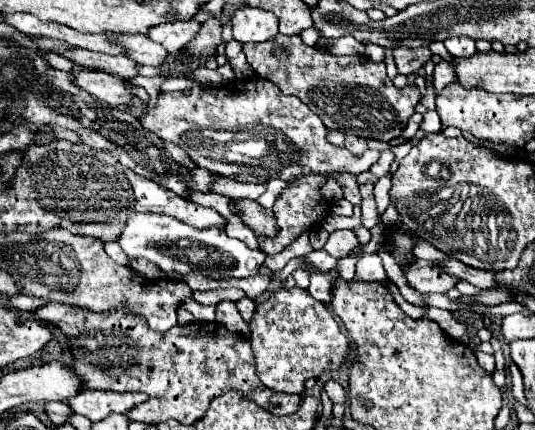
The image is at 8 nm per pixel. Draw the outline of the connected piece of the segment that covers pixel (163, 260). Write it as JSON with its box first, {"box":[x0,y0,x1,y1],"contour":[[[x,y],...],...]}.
{"box":[117,212,265,278],"contour":[[[133,212],[129,214],[123,232],[117,238],[117,244],[129,258],[147,258],[157,264],[163,272],[179,274],[201,274],[209,278],[245,278],[257,274],[259,266],[265,260],[265,252],[249,250],[241,240],[229,238],[223,230],[195,230],[193,226],[179,222],[167,214],[151,212]]]}

